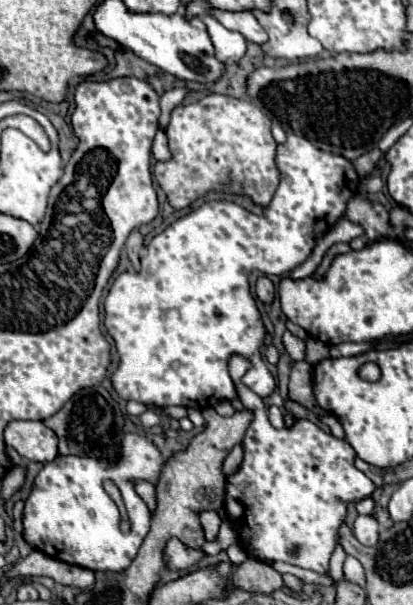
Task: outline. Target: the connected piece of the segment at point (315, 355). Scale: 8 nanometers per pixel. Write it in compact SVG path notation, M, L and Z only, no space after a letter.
M308 337L308 339L306 339L306 347L308 347L306 361L308 361L312 367L316 367L320 361L324 361L324 359L330 357L330 353L328 353L328 345L322 343L322 341L318 341L318 339Z

